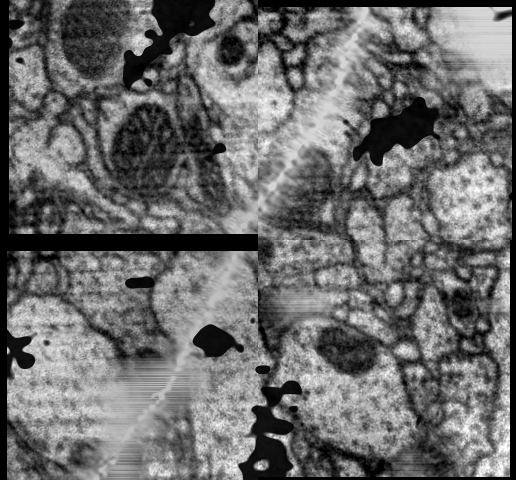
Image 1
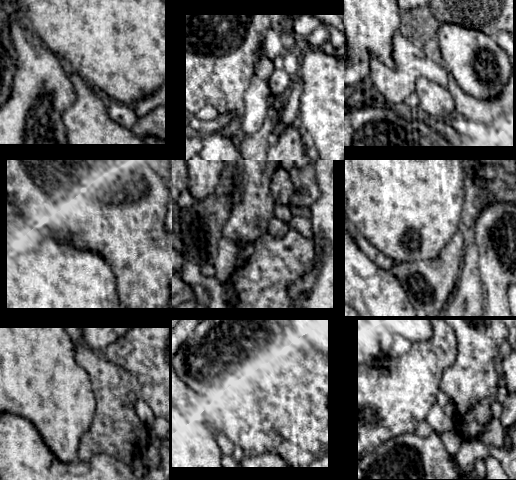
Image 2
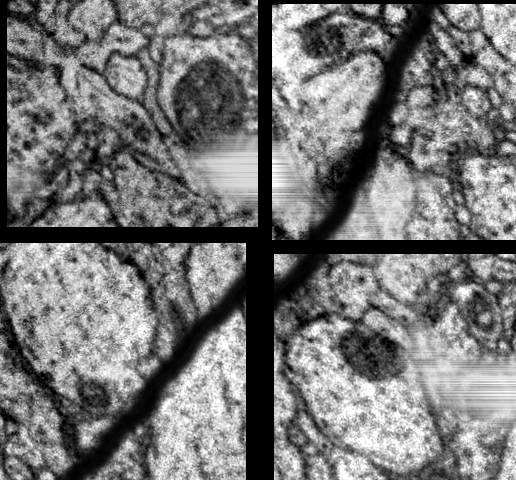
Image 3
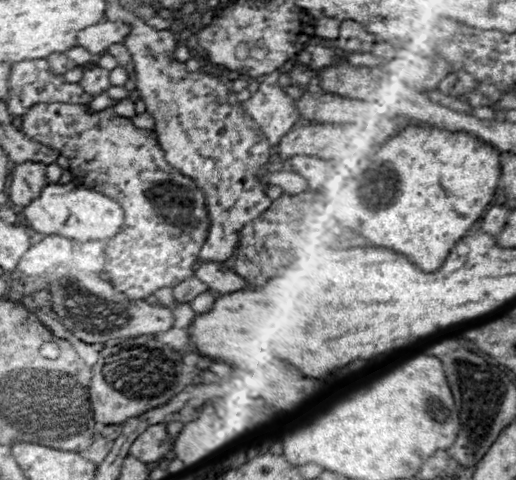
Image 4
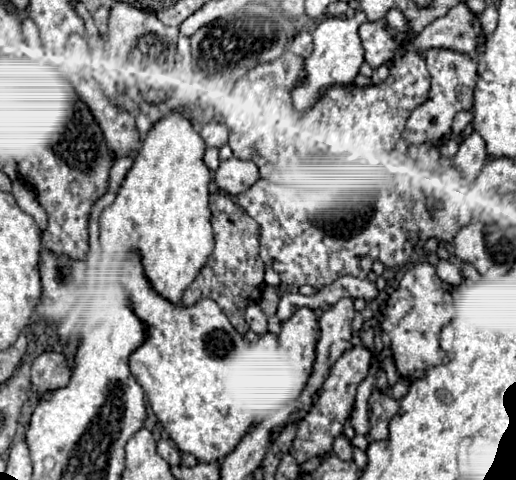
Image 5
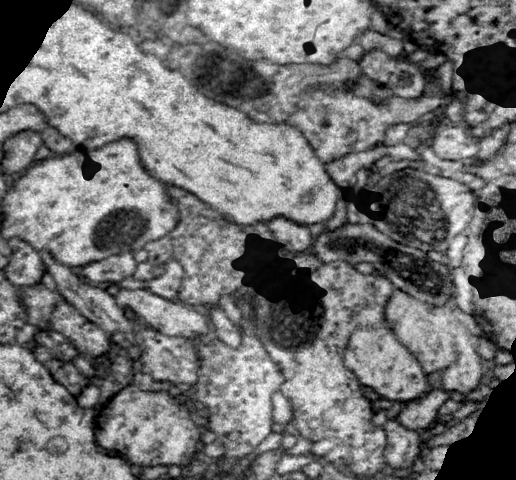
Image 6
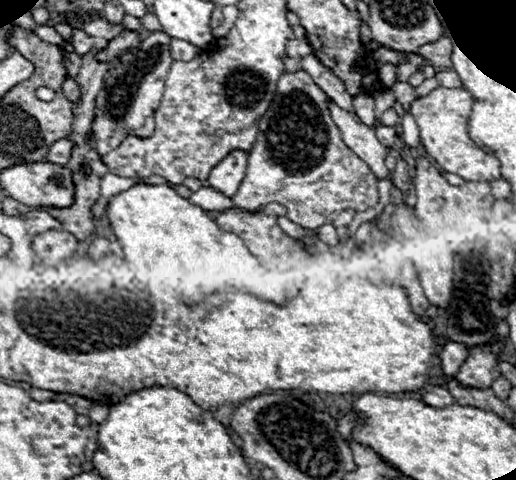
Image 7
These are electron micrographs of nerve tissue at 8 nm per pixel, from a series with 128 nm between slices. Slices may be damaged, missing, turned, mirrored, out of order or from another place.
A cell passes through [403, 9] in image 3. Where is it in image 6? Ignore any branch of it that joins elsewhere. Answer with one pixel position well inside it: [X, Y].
[401, 449]

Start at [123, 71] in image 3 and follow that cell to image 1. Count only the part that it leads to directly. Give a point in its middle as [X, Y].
[66, 145]

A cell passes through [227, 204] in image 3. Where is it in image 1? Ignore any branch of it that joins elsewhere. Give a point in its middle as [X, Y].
[165, 229]

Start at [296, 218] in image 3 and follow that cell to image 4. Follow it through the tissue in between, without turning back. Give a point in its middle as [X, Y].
[215, 274]

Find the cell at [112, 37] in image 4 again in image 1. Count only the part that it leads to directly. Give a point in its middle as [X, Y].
[475, 103]

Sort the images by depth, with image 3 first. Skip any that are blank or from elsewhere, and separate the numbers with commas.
3, 1, 6, 4, 5, 2, 7

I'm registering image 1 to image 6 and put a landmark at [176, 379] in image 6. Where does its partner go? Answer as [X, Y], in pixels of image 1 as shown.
[418, 216]

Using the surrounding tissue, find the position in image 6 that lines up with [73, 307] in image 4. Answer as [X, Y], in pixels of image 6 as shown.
[441, 299]

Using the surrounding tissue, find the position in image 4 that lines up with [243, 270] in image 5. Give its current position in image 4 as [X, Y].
[291, 223]

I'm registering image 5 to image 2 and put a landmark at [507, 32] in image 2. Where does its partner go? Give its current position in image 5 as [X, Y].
[176, 20]

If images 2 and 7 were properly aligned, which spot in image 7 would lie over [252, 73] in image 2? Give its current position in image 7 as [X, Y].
[361, 153]

